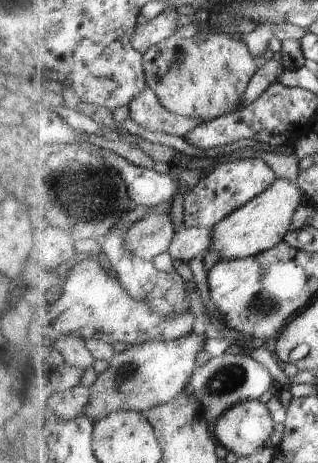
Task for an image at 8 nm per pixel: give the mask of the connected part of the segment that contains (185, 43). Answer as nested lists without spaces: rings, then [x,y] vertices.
[[[176,32],[172,37],[147,49],[143,58],[147,85],[157,93],[164,107],[179,116],[197,118],[203,122],[200,124],[213,122],[221,115],[231,114],[246,107],[245,94],[252,76],[260,66],[244,41],[236,41],[224,33],[196,33],[191,38],[186,38]]]

